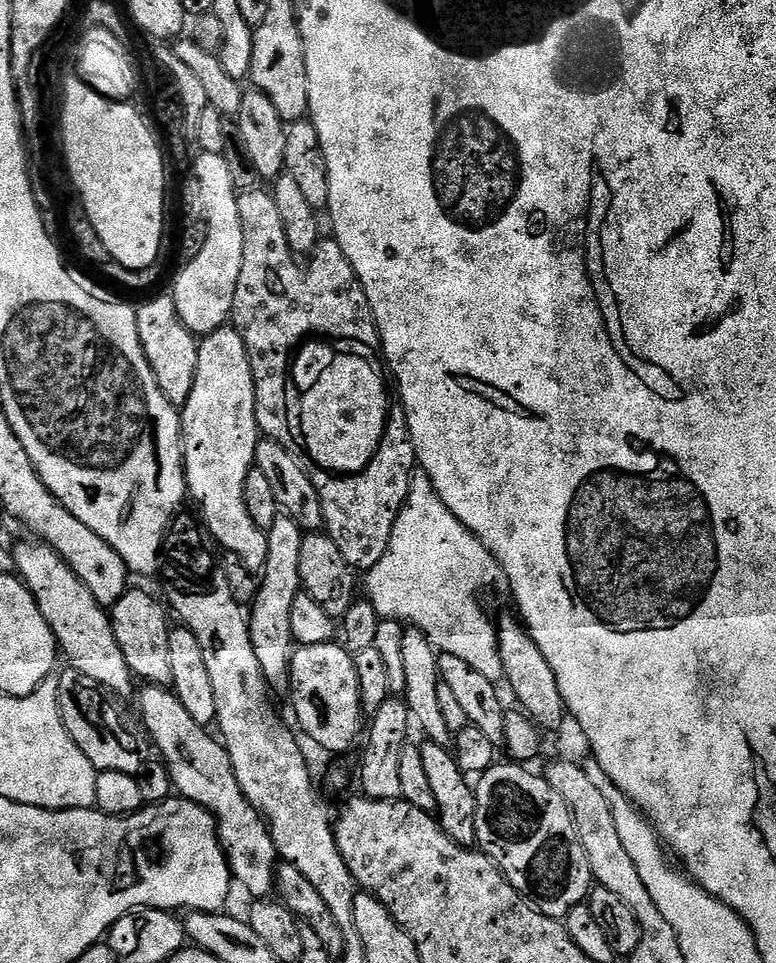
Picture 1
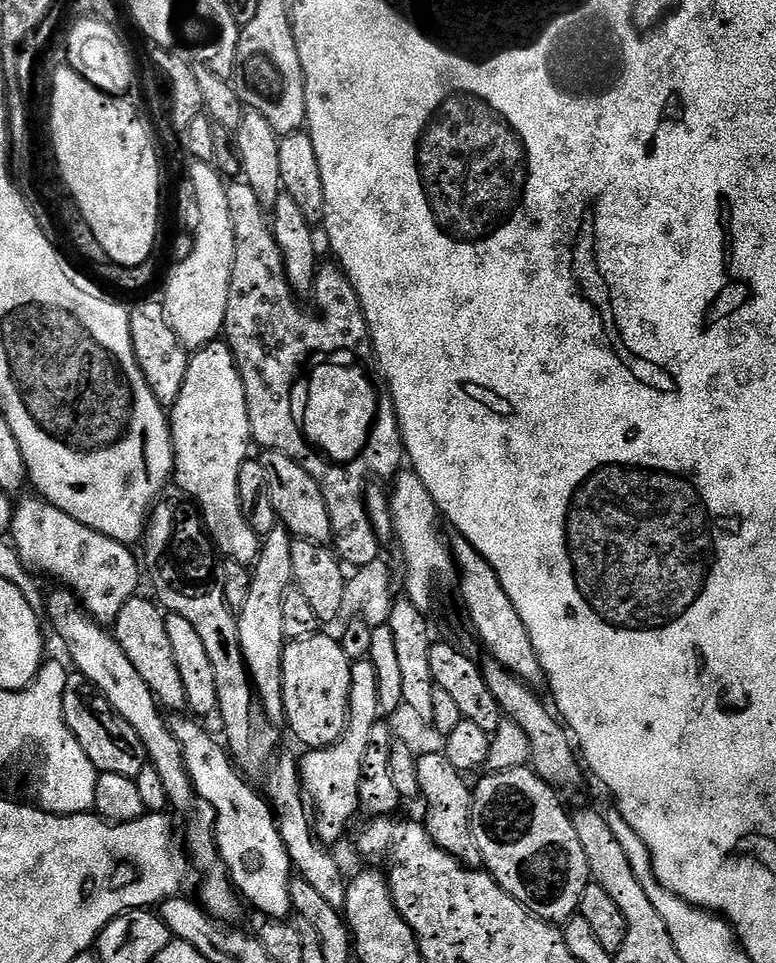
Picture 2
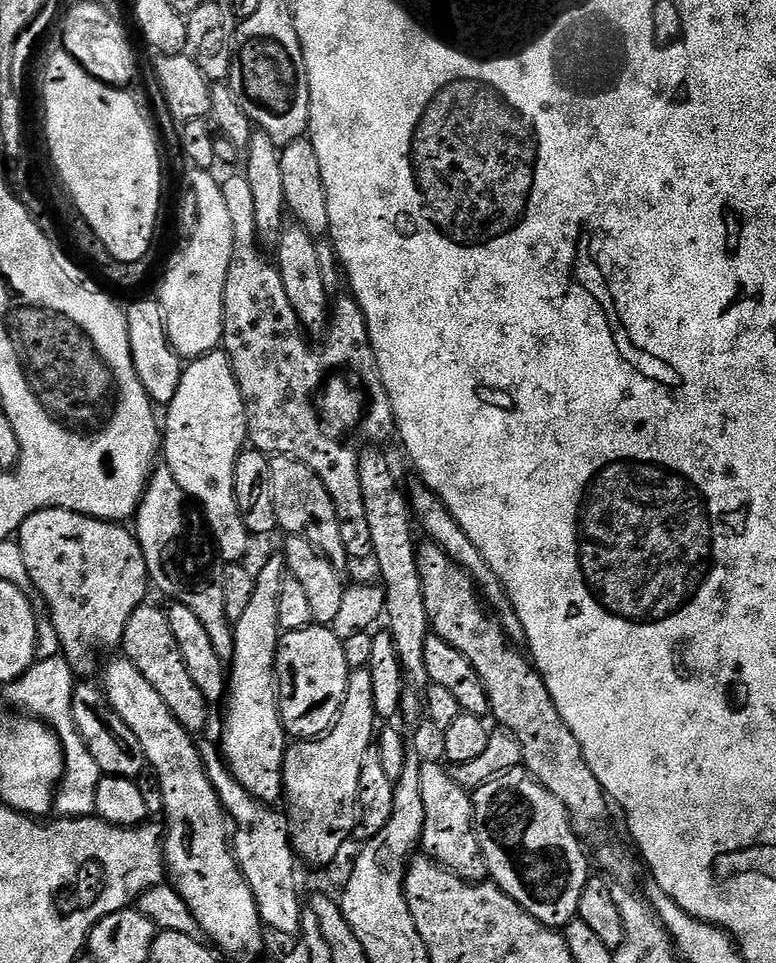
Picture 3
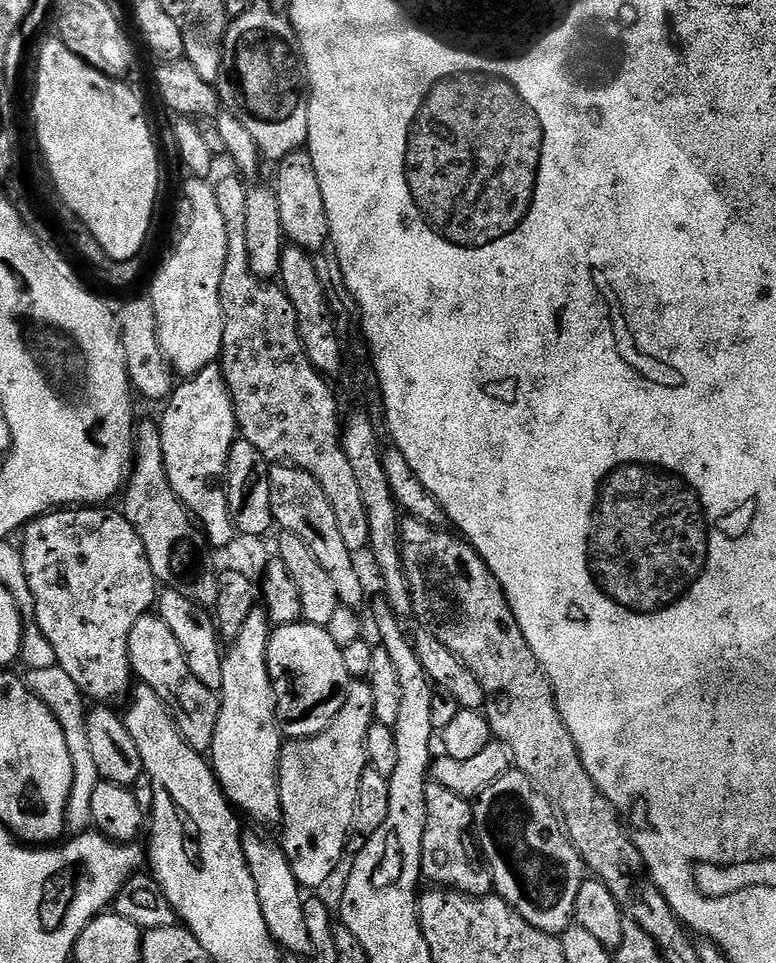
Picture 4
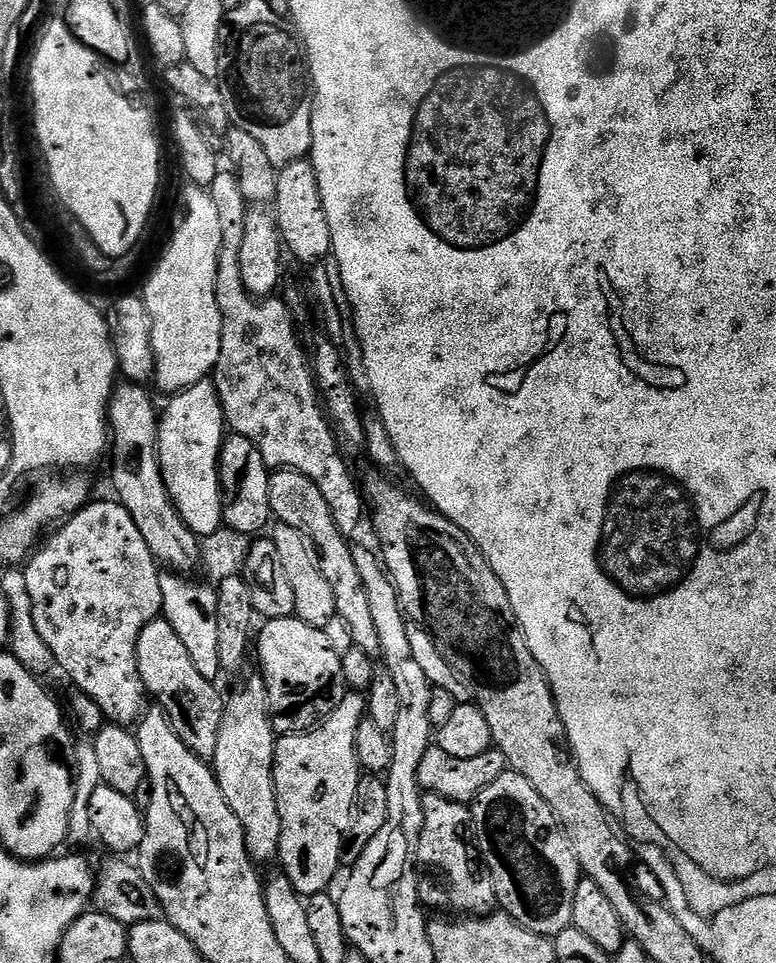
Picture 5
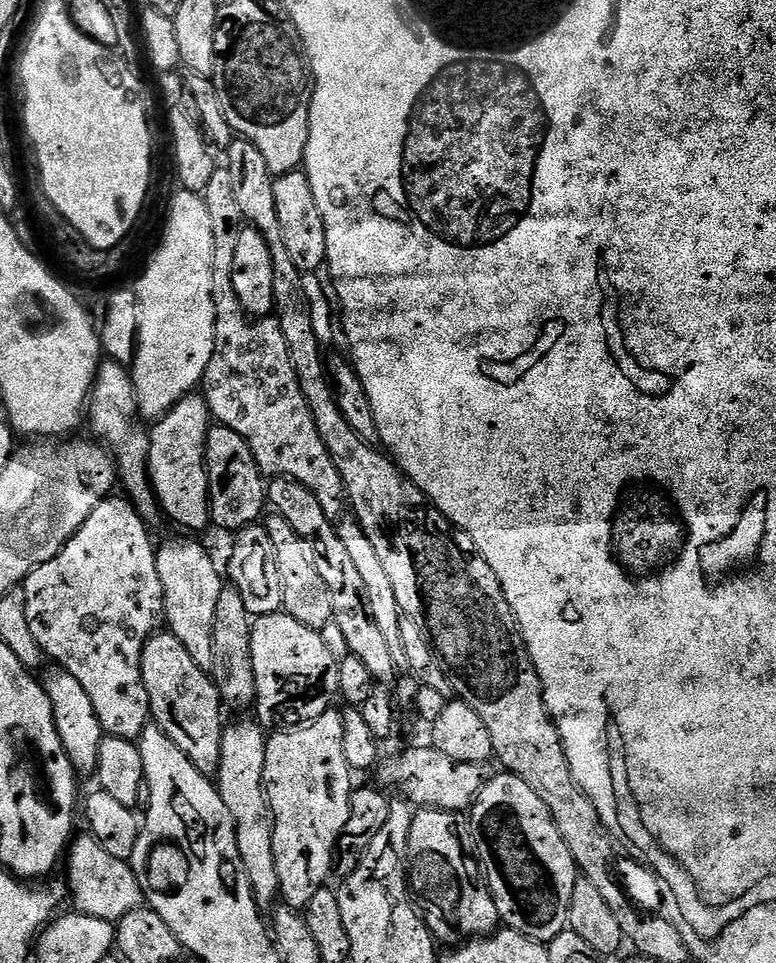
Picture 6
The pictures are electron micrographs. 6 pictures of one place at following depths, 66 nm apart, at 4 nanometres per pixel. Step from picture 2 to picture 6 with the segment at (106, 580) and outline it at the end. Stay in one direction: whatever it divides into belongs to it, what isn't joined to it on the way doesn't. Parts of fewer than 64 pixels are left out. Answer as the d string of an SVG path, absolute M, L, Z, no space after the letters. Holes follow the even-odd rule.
M109 498L103 500L94 510L94 514L90 514L90 518L86 518L86 522L82 522L82 526L70 538L70 542L66 542L64 549L50 562L38 566L38 570L34 570L24 579L22 585L24 594L22 611L24 611L24 620L28 623L25 624L26 630L37 640L38 646L44 651L45 657L49 661L52 659L52 662L55 662L70 674L74 674L74 678L78 678L82 690L86 690L87 696L90 697L90 702L94 702L94 710L98 714L98 722L105 733L110 736L117 736L123 740L136 742L139 741L140 735L150 724L148 695L146 694L146 686L142 682L142 650L146 646L148 639L156 635L164 620L164 591L162 590L162 578L158 578L156 548L154 543L152 544L151 538L148 537L149 525L140 517L131 500L127 498L119 499Z

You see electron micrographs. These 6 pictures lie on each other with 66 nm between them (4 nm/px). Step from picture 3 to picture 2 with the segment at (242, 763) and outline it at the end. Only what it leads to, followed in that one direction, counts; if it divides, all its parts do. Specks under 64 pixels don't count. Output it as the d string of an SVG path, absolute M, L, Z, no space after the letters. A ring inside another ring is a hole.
M283 526L270 530L270 534L263 537L260 545L260 557L256 559L251 569L250 595L247 597L246 606L241 608L236 616L238 628L238 642L242 646L244 661L248 667L248 675L253 689L258 697L258 703L269 721L284 720L284 699L282 698L282 654L284 653L285 639L282 630L282 610L288 597L288 589L293 587L294 561L291 557L293 535Z

